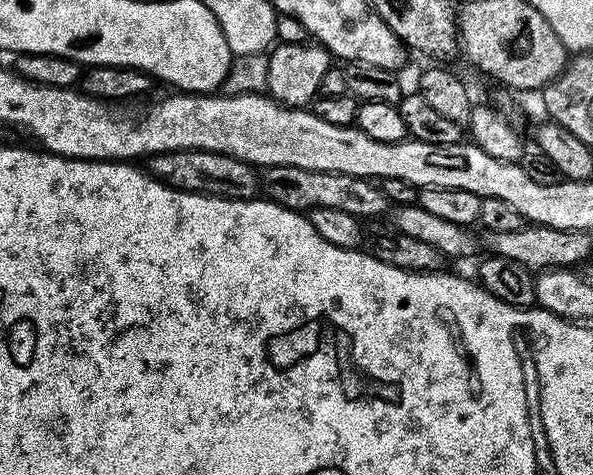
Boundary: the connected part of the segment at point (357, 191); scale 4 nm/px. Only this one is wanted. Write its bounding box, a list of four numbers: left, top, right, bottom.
[261,166,390,218]

